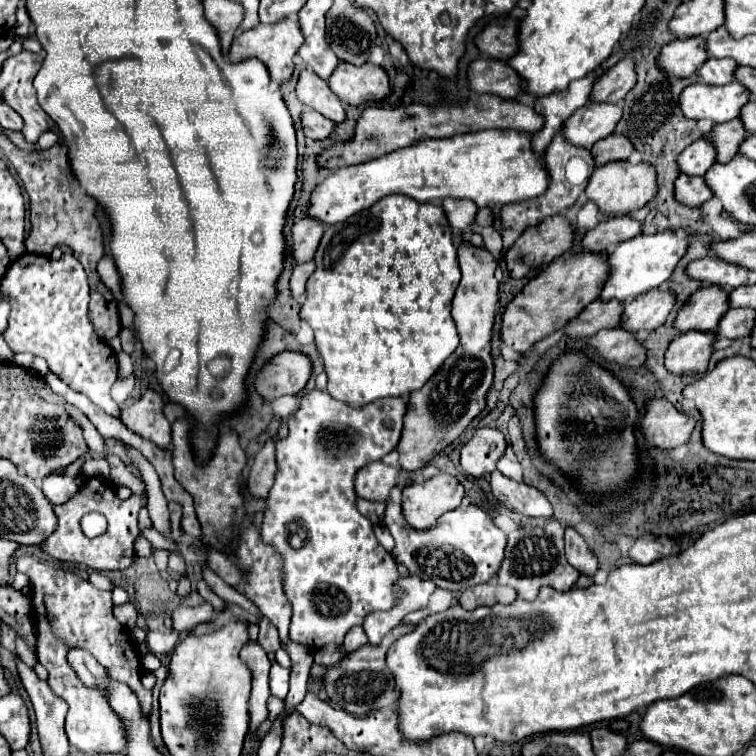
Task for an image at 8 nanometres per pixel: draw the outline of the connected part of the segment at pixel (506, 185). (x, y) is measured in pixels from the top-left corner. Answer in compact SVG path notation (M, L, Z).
M515 129L475 131L449 139L421 141L367 163L335 169L315 187L307 215L327 225L335 225L393 193L407 195L419 203L465 197L479 207L491 209L495 205L535 199L547 191L549 173L543 155L533 151L531 137L531 133Z

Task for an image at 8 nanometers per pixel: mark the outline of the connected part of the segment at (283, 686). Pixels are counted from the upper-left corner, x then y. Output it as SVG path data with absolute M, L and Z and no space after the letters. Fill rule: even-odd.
M277 661L271 663L271 693L277 697L285 697L289 691L289 673L291 669L283 669Z

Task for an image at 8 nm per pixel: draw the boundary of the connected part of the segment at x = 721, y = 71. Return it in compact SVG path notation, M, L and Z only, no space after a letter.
M709 59L701 65L701 69L697 71L701 81L707 85L727 85L729 81L735 79L735 69L737 69L737 61L733 59Z

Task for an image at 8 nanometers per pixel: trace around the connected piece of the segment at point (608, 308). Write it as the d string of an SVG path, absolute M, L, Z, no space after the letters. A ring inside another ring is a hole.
M593 301L565 327L567 337L593 337L601 329L621 325L623 303L621 301Z

